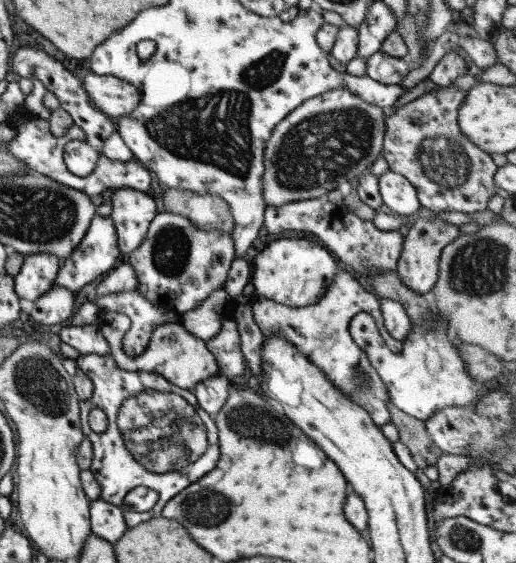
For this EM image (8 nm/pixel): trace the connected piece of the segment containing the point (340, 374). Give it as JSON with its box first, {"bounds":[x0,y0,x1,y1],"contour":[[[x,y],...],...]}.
{"bounds":[250,270,401,427],"contour":[[[339,270],[332,277],[332,281],[326,283],[326,291],[316,303],[291,307],[278,304],[260,295],[253,295],[250,298],[250,310],[263,338],[268,338],[270,334],[286,338],[300,354],[304,354],[316,368],[320,368],[320,372],[332,382],[331,386],[334,386],[342,395],[348,396],[350,402],[362,406],[362,410],[366,410],[366,414],[372,418],[374,426],[379,427],[391,422],[386,408],[386,400],[389,399],[387,389],[376,374],[376,370],[370,366],[366,354],[354,344],[348,332],[350,319],[358,312],[368,313],[372,316],[390,352],[398,354],[401,343],[394,340],[385,329],[378,297],[364,289],[359,280],[348,272]]]}

